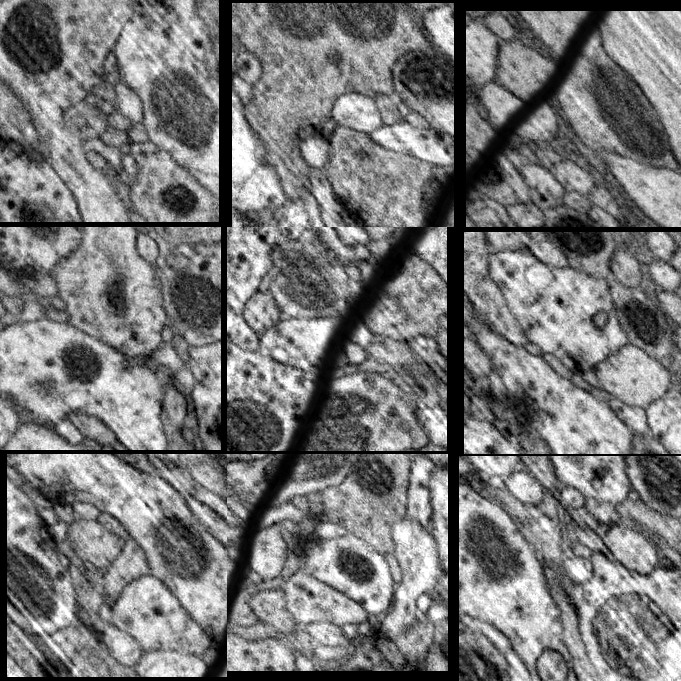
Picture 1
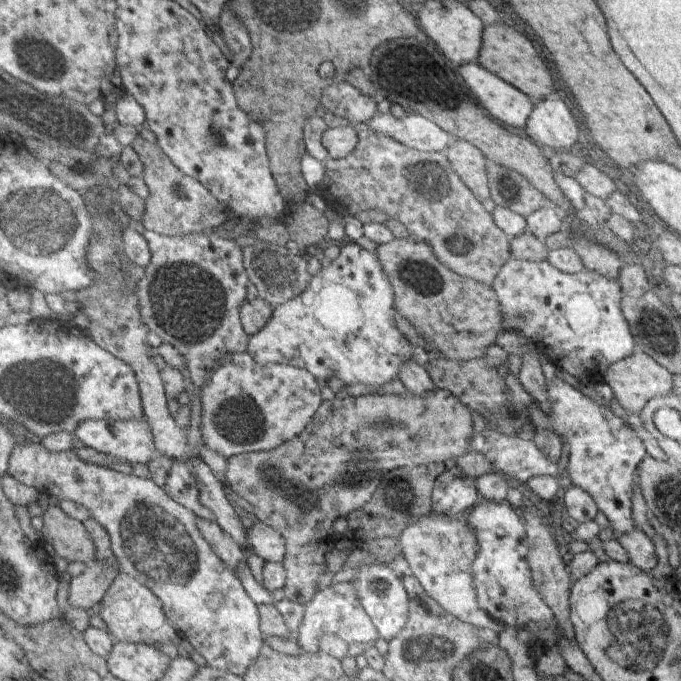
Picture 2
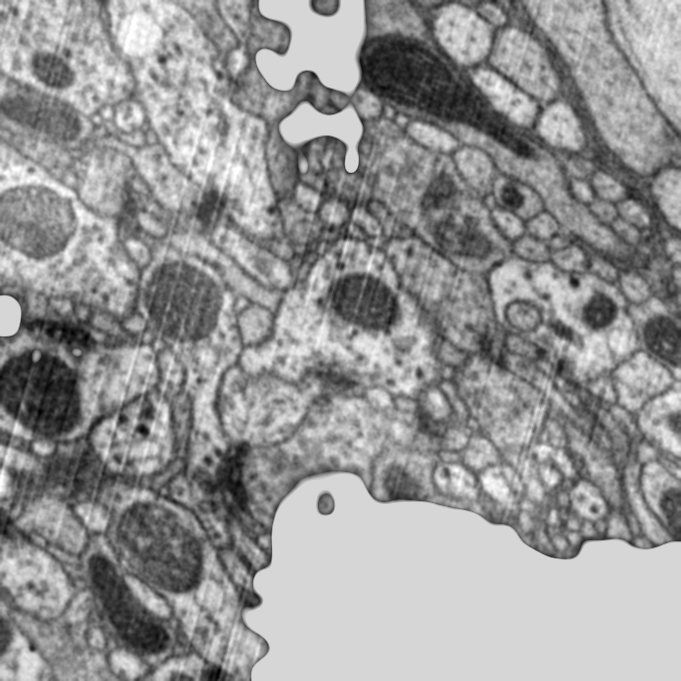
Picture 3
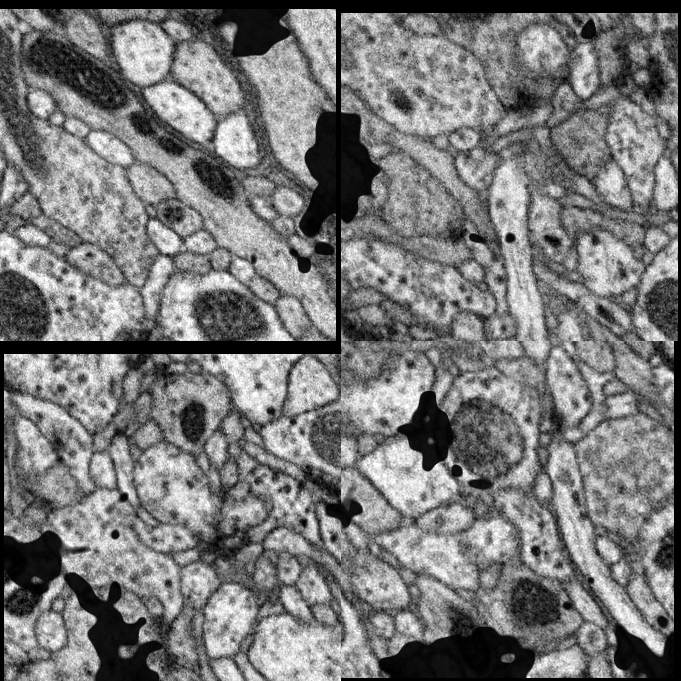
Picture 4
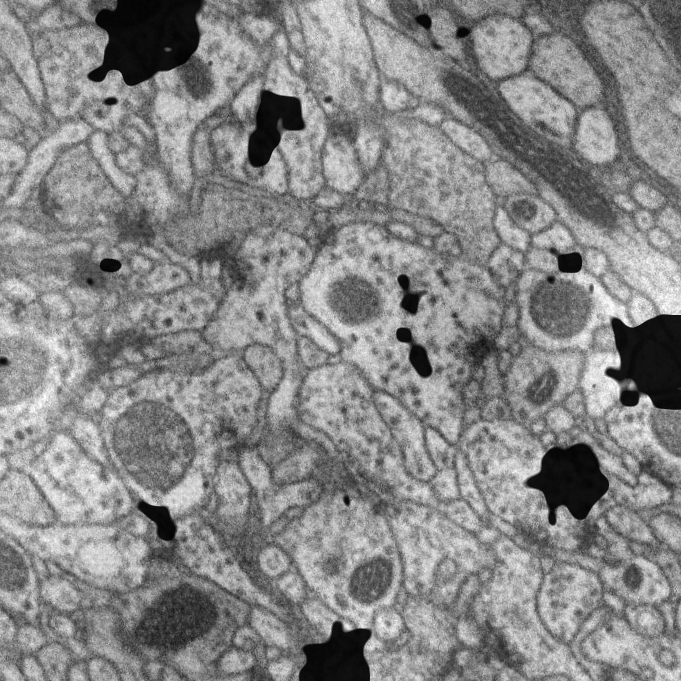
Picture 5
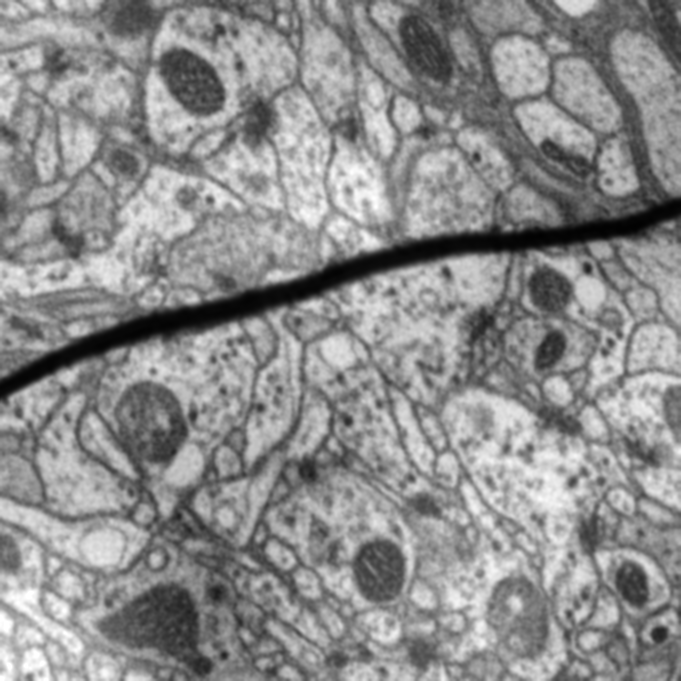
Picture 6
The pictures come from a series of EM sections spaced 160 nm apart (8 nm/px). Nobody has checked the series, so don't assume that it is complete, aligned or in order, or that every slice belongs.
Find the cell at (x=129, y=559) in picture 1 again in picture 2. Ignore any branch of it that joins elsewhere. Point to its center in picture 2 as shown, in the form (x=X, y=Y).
(x=88, y=590)

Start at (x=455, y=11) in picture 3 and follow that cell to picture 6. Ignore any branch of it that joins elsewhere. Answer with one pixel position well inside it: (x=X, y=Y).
(x=521, y=68)

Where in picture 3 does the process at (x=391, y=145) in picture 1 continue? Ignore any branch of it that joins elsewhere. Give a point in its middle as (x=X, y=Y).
(x=428, y=135)

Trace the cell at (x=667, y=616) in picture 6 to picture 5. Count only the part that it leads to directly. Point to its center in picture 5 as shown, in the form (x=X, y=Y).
(x=648, y=620)

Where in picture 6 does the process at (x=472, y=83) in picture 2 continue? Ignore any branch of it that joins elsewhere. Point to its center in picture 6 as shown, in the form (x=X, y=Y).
(x=569, y=147)

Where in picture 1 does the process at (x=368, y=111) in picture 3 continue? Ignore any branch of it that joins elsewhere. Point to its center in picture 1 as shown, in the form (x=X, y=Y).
(x=356, y=111)

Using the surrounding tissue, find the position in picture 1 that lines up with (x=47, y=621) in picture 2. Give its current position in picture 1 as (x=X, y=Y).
(x=63, y=622)

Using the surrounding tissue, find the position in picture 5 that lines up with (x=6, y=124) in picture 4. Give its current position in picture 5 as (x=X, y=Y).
(x=351, y=115)

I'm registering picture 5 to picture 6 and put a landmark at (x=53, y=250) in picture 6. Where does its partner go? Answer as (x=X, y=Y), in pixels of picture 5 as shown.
(x=46, y=225)

